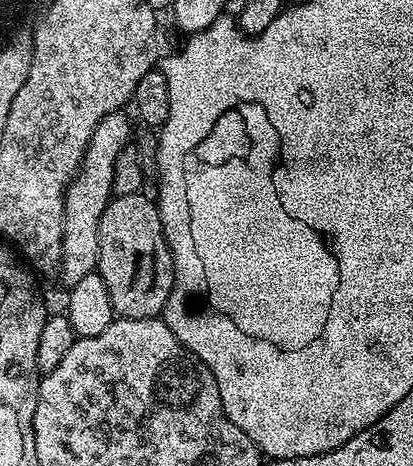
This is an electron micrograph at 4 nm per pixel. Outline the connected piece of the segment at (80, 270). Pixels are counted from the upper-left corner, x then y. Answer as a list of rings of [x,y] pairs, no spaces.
[[[125,111],[113,112],[104,118],[92,130],[92,138],[86,147],[82,159],[82,167],[74,181],[66,187],[64,198],[64,214],[62,215],[62,272],[63,285],[69,286],[80,282],[89,272],[98,267],[100,254],[100,216],[108,207],[112,199],[112,178],[116,174],[116,162],[120,154],[131,143],[132,123],[126,117]]]

